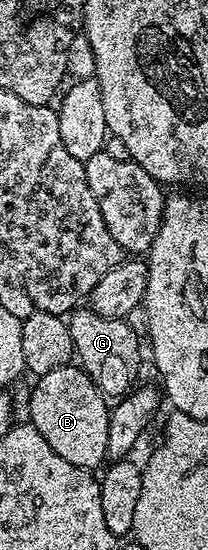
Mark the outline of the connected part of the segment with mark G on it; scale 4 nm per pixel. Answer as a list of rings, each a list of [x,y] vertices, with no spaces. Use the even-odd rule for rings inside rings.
[[[89,307],[76,308],[68,318],[76,358],[87,375],[94,379],[104,399],[118,401],[132,390],[139,371],[139,339],[127,319],[101,317]]]

